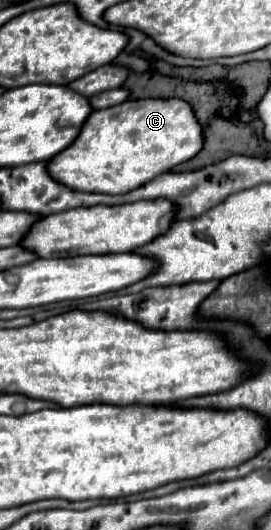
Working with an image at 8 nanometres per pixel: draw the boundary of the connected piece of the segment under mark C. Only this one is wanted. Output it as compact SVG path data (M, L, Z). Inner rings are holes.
M142 99L92 111L80 135L58 157L50 159L52 179L84 193L128 193L154 175L192 159L202 149L202 129L182 99Z

